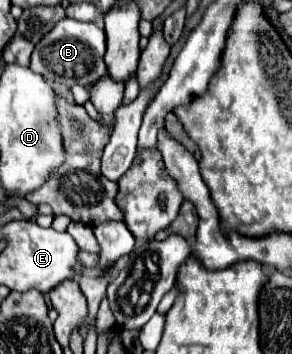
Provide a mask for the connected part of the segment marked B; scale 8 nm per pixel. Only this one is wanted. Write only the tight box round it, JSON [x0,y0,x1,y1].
[30,17,106,87]

